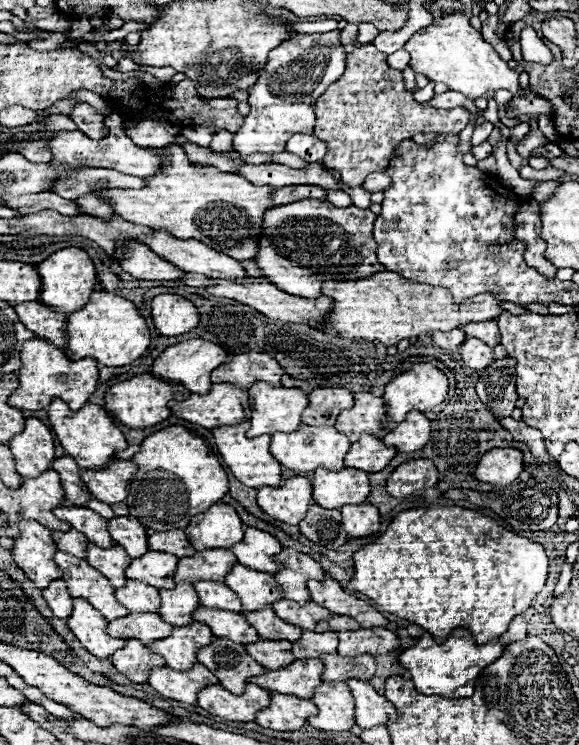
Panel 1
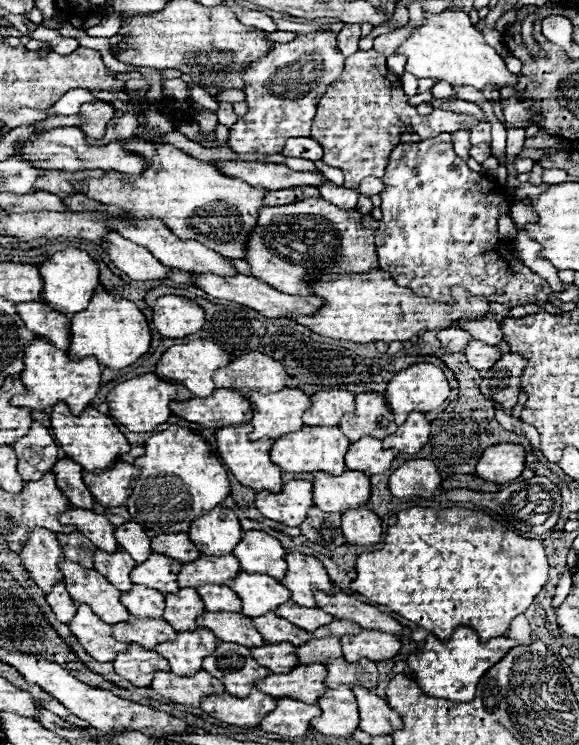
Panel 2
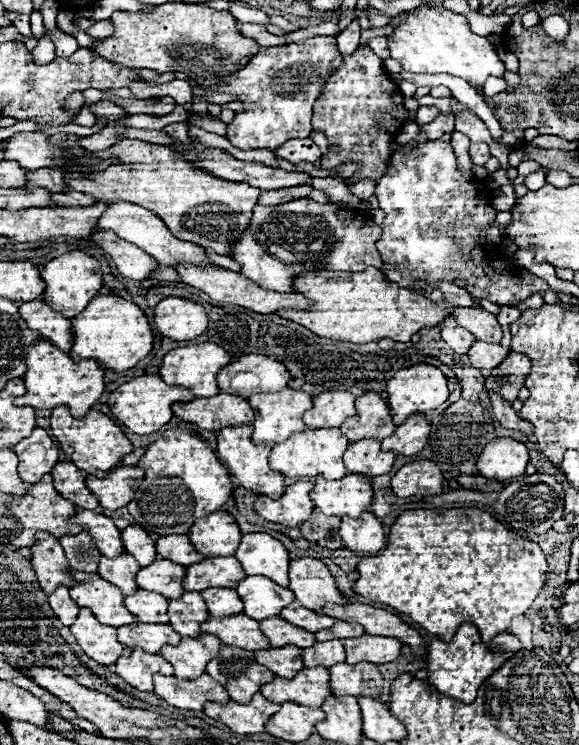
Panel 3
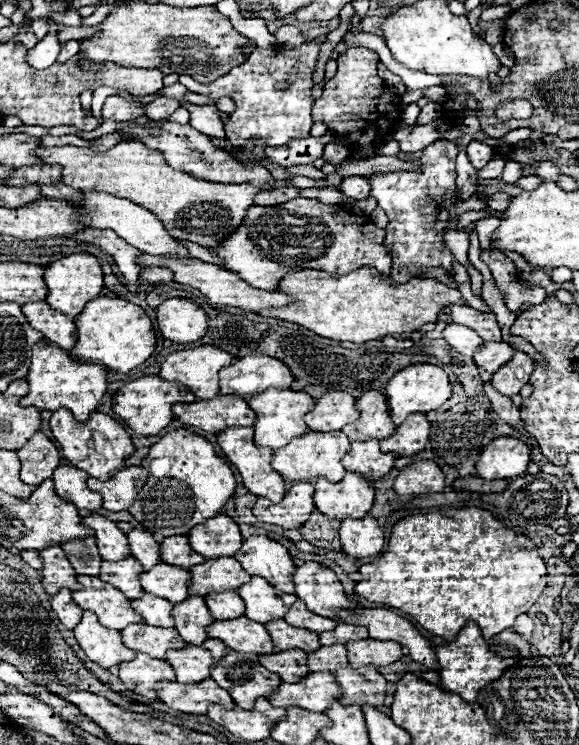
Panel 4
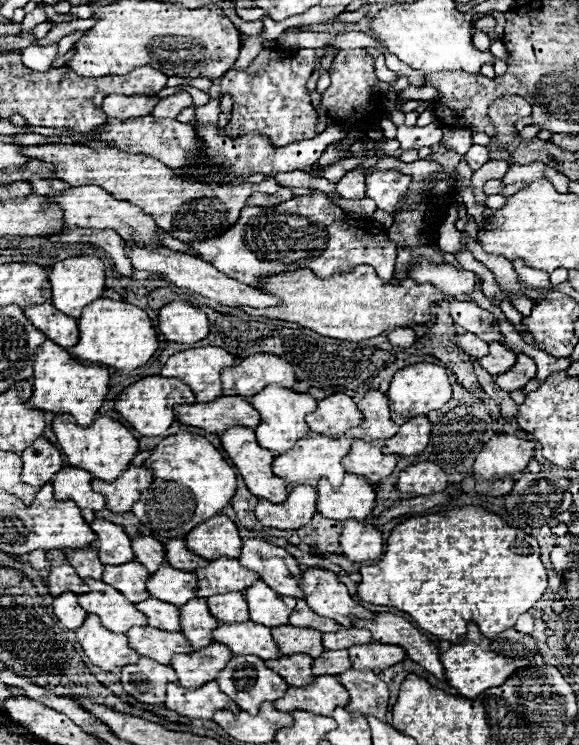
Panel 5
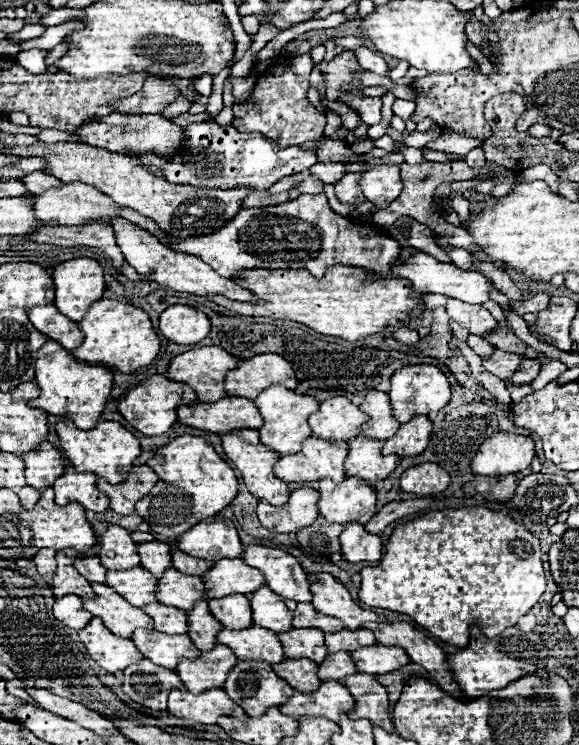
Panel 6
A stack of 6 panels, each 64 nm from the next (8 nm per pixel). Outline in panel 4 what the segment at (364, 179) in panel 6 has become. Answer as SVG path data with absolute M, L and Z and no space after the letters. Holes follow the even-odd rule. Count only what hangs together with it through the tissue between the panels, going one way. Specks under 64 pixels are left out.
M438 140L424 148L420 172L376 172L370 178L370 196L388 214L384 246L392 250L392 274L398 284L420 276L426 268L446 268L452 272L452 252L444 246L442 234L450 218L448 208L460 202L456 192L456 156L454 142Z

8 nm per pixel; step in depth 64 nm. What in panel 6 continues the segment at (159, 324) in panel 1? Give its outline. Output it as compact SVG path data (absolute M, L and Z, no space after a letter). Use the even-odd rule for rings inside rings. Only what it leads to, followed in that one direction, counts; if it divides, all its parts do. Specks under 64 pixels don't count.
M174 304L160 314L160 330L170 342L196 344L208 336L210 320L196 308Z

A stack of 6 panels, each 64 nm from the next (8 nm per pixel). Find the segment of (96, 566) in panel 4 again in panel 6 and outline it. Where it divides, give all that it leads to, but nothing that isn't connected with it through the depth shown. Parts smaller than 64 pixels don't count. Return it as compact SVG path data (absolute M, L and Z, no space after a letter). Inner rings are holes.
M96 556L92 558L82 558L82 560L76 560L74 566L78 568L78 572L88 580L88 582L96 582L96 584L104 584L104 578L106 578L106 568L100 564L100 560Z

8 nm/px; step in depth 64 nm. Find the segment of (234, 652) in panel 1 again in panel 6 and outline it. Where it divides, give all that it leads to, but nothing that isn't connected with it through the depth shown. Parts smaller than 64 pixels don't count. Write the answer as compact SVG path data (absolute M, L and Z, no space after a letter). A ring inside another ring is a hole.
M238 660L224 684L226 694L246 710L248 716L260 716L268 706L282 706L292 698L292 688L280 676L272 674L268 662Z

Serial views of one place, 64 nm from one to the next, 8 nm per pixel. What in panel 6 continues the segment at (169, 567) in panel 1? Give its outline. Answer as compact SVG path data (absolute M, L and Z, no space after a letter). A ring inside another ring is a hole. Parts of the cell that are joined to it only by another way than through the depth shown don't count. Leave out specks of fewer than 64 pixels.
M168 568L164 572L164 578L160 578L158 586L158 602L164 606L174 606L180 610L192 610L196 602L208 600L204 582L200 576L186 576L180 574L174 568Z

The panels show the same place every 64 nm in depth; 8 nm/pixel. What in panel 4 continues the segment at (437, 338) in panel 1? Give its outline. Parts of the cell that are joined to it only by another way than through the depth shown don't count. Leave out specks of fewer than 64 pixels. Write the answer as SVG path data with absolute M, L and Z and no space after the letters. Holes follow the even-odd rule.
M448 324L442 334L444 334L446 342L448 342L456 352L460 352L460 354L464 354L464 356L472 356L472 354L484 344L484 340L482 340L476 332L472 334L472 330L468 330L468 328L460 326L460 324Z

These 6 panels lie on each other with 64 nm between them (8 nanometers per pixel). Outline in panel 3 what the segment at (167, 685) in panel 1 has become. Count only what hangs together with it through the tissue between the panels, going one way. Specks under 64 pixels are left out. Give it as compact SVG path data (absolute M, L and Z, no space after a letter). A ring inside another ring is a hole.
M156 674L154 692L170 706L182 710L202 710L206 702L228 702L230 696L212 676L204 674L196 680L178 680L174 676Z

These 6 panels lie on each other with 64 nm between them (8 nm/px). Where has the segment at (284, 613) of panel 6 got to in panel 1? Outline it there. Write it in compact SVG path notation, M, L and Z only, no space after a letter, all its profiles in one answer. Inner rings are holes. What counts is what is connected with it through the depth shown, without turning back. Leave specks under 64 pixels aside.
M236 564L224 582L240 596L242 612L264 610L272 602L284 598L280 586L276 586L276 580L270 574L250 570L242 564Z

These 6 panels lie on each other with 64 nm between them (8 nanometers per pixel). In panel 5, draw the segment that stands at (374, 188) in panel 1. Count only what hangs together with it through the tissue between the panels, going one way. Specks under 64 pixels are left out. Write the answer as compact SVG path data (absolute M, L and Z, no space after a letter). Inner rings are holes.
M378 156L372 157L364 161L354 170L350 170L338 184L336 184L336 192L340 198L346 200L362 200L366 194L365 173L364 169L374 166L379 160Z

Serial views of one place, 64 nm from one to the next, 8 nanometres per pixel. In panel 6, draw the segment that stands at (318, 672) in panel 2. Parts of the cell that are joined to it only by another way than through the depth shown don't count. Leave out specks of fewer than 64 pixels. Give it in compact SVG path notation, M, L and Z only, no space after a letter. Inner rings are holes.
M322 682L322 686L312 694L294 692L294 696L280 706L282 714L288 714L296 720L300 718L328 718L338 722L340 714L354 710L354 698L348 694L348 688L340 682Z

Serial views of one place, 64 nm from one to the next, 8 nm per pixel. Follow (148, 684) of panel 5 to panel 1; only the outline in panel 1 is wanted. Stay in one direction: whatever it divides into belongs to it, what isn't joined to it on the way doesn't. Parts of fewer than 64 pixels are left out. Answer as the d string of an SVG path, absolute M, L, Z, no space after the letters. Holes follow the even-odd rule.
M128 640L126 648L116 650L116 654L108 660L116 666L120 674L128 676L136 684L148 682L148 670L152 670L152 666L166 666L162 656L156 656L138 640Z

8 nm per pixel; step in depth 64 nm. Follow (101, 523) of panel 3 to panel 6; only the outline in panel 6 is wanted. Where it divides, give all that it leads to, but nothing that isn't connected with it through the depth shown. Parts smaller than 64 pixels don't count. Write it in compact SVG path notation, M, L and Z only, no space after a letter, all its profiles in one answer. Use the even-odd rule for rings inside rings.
M108 526L102 538L100 562L108 570L128 570L140 566L140 556L136 554L136 542L130 538L130 532L120 526Z

